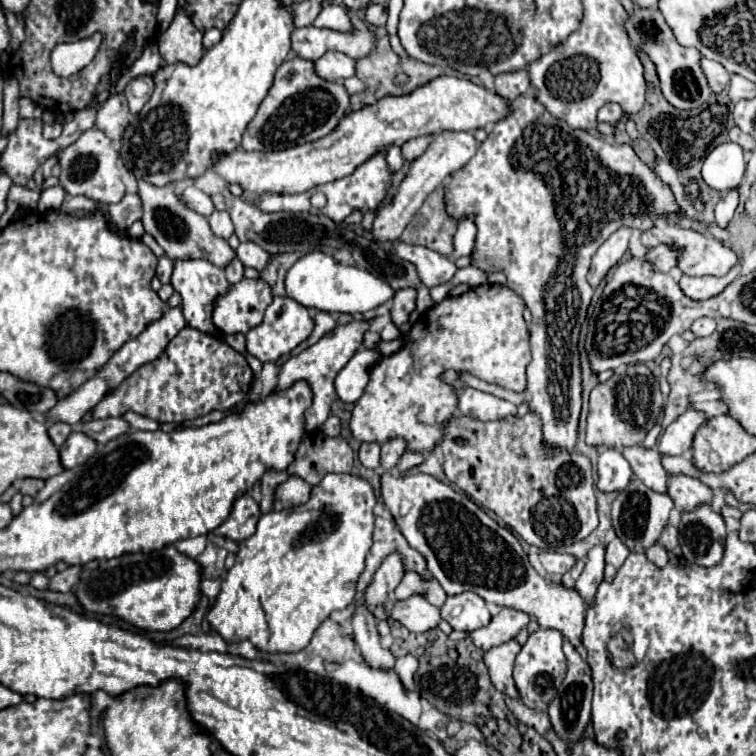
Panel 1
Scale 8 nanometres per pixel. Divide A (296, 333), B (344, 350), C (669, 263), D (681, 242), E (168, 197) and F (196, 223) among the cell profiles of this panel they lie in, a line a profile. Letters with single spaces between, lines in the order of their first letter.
A
B
C
D
E F

